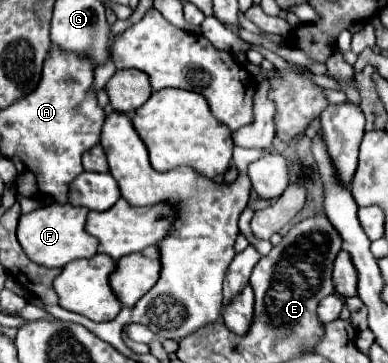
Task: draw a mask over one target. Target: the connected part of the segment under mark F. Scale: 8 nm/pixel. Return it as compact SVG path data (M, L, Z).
M51 203L43 205L31 213L19 217L17 241L21 243L25 255L43 267L65 267L75 259L89 259L97 253L97 241L85 233L85 219L89 209L73 207L69 203Z

